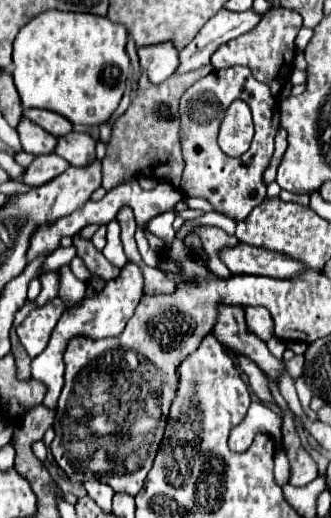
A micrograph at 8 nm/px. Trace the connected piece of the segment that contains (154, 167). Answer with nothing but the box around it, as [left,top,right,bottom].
[103,64,213,190]

